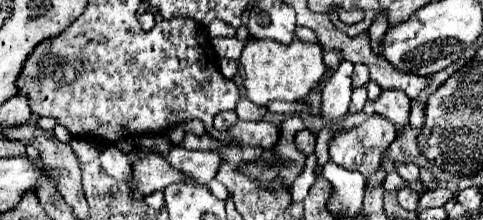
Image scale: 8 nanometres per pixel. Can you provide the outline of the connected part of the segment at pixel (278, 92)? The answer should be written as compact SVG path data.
M250 40L242 56L238 60L238 70L244 84L244 96L258 104L266 106L272 100L296 102L302 100L314 84L324 76L324 62L322 62L322 48L316 44L306 44L302 40L294 40L292 44L284 46L276 40Z

